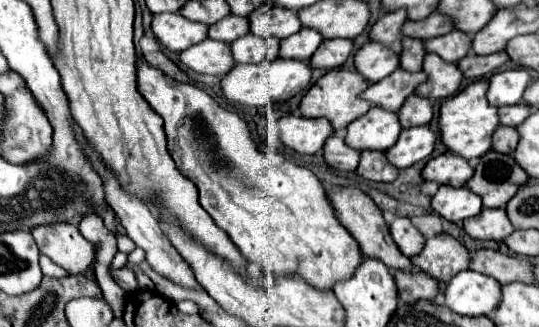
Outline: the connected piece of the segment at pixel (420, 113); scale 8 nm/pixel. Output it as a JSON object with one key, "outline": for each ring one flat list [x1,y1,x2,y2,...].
{"outline":[[419,95,407,97,405,105,399,109,399,121,403,127,417,127,417,125,427,125,433,117,433,107,431,101]]}

